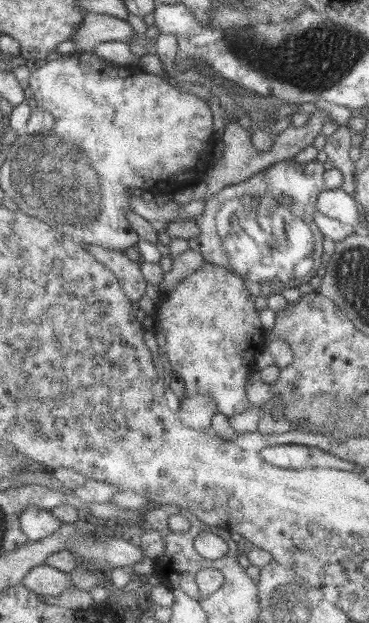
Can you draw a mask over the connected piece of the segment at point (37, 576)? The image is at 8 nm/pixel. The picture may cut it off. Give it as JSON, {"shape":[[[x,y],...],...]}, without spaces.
{"shape":[[[47,564],[31,568],[20,585],[33,594],[49,595],[55,598],[59,598],[63,591],[74,588],[69,580],[69,573],[59,572]]]}

